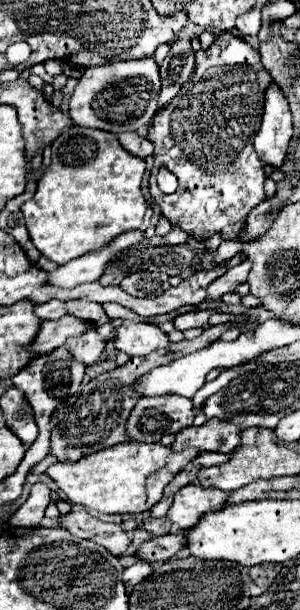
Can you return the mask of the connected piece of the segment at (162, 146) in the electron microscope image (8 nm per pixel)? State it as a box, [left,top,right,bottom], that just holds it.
[145,32,271,240]

